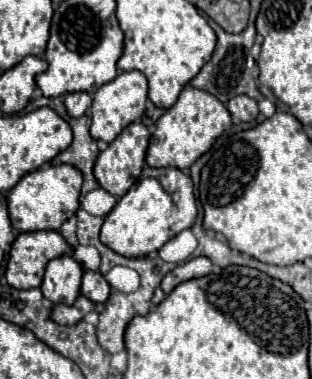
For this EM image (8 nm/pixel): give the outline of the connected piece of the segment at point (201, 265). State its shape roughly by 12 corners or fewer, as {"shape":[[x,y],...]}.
{"shape":[[191,258],[161,280],[169,294],[177,284],[211,272],[209,258]]}

